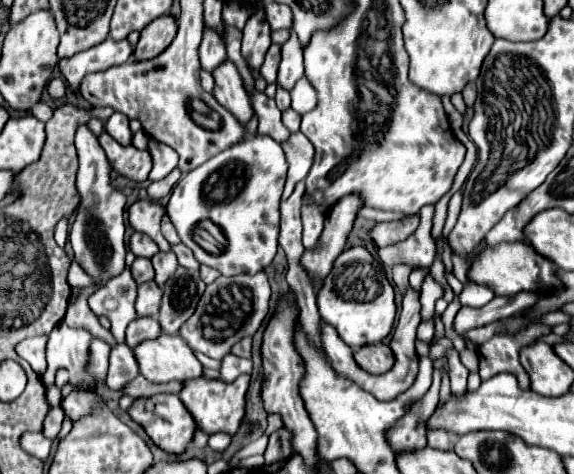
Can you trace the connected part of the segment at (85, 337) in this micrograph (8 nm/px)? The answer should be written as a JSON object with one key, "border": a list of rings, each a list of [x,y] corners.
{"border":[[[60,323],[48,337],[48,369],[42,375],[46,385],[54,383],[56,369],[64,367],[70,371],[70,383],[80,383],[82,391],[94,393],[94,383],[86,373],[90,363],[90,343],[92,335],[84,329],[72,329],[66,323]]]}

